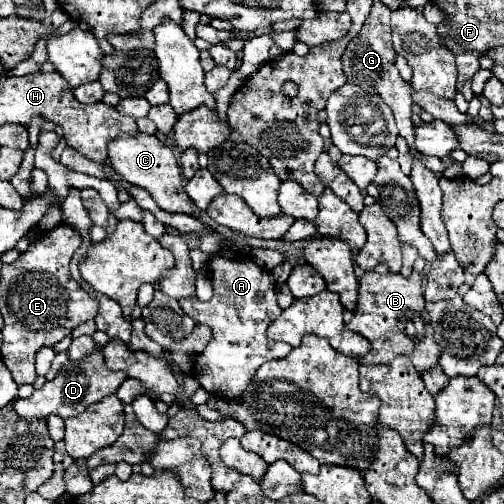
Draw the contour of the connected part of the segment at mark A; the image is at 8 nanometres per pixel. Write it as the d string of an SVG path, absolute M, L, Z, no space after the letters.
M219 251L211 255L207 273L213 285L213 297L205 303L199 299L179 301L185 315L189 315L197 325L211 327L213 333L203 353L193 359L191 373L209 395L237 399L265 361L289 355L291 347L287 343L269 341L265 337L265 329L281 315L283 309L277 303L273 275L261 269L247 253L233 255L233 251Z

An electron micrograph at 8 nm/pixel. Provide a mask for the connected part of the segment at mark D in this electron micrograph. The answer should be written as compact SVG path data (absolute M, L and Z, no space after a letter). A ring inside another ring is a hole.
M93 355L93 357L97 357L101 361L91 361L91 357L81 359L79 363L67 361L59 369L59 373L53 381L47 381L41 389L37 389L27 399L15 399L13 409L17 411L17 415L21 415L25 419L43 419L51 413L55 413L55 415L67 419L67 417L75 417L79 413L83 413L89 405L99 403L103 397L113 395L117 391L117 387L127 379L125 371L111 371L111 369L107 369L101 355Z

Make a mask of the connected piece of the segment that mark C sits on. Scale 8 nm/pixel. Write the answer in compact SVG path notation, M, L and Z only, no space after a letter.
M137 133L135 137L121 135L121 139L115 139L109 143L109 163L119 175L123 175L129 183L143 187L149 191L149 195L155 199L155 203L167 211L167 213L185 213L191 217L199 217L193 201L183 189L183 179L181 179L181 169L175 159L175 153L171 147L163 145L159 137L155 135L145 135Z

